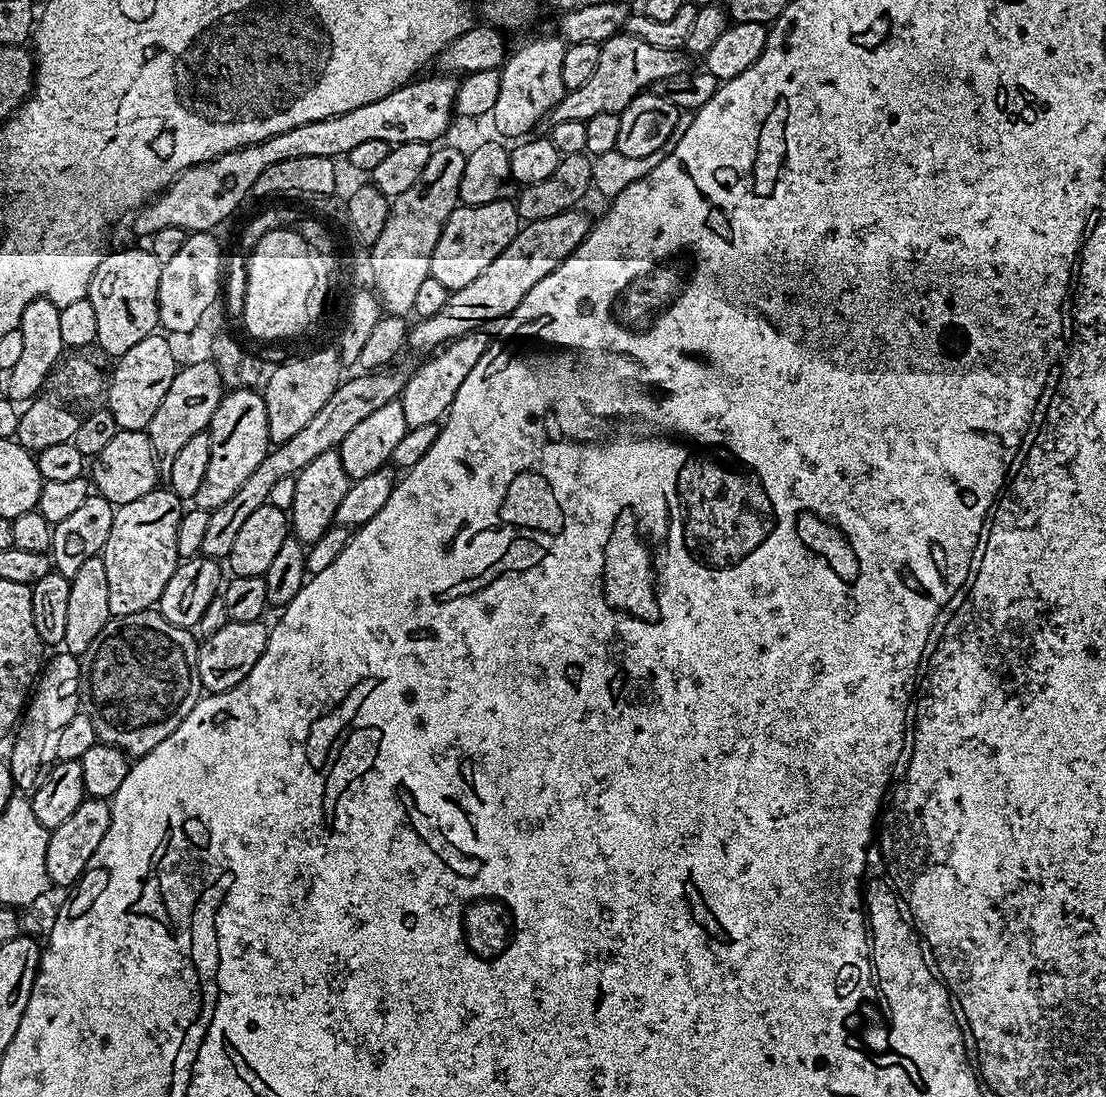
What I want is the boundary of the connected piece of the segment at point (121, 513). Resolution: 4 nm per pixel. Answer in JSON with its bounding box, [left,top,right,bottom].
[102,487,186,616]

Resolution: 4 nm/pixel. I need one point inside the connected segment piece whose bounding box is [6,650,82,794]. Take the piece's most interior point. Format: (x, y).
(56, 697)

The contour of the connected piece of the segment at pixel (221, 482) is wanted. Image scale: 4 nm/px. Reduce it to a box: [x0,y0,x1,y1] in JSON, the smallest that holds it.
[194,388,270,510]

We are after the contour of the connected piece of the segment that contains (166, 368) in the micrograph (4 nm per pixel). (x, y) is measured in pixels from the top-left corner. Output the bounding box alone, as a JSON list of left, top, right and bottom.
[106,334,178,432]

